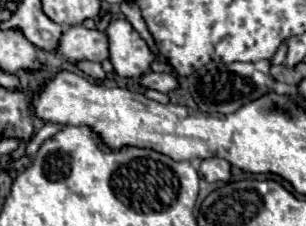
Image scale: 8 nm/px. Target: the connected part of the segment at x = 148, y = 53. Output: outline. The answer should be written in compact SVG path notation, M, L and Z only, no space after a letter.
M124 18L110 22L110 62L114 72L122 78L140 78L150 70L150 64L156 60L154 52Z

